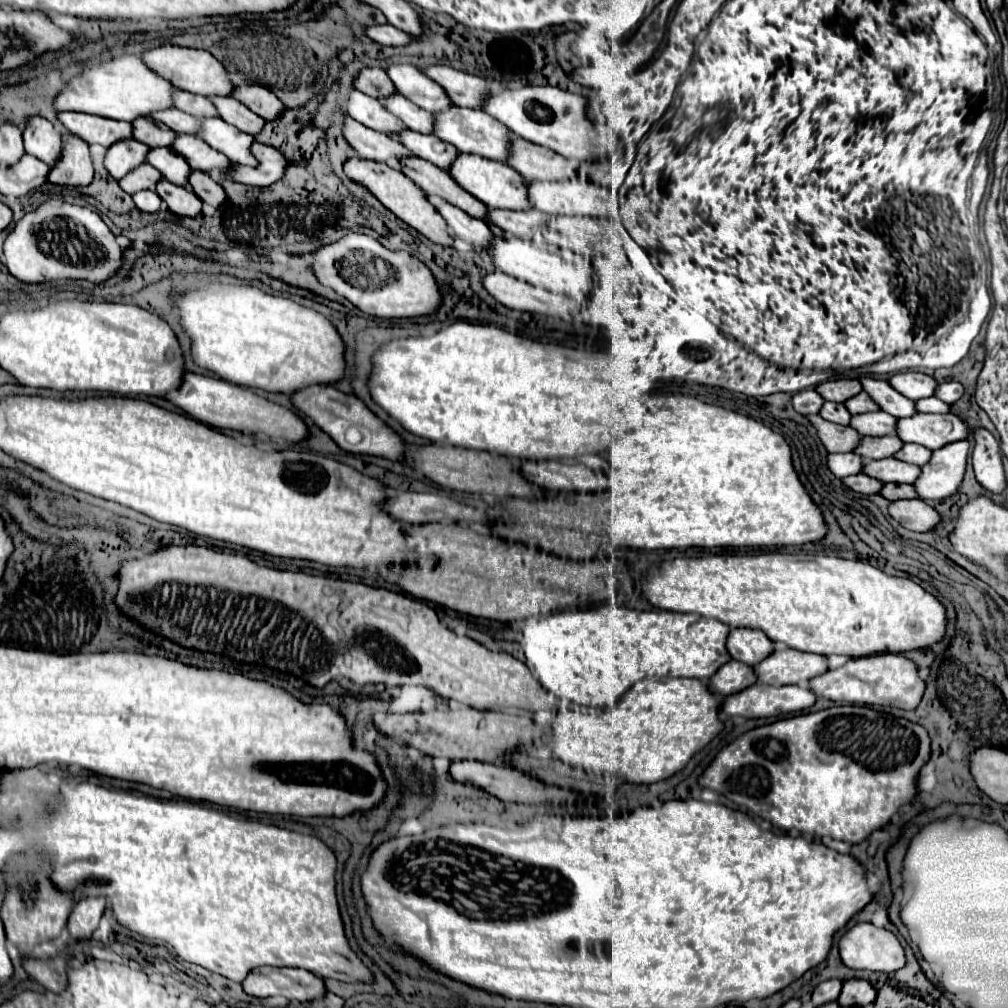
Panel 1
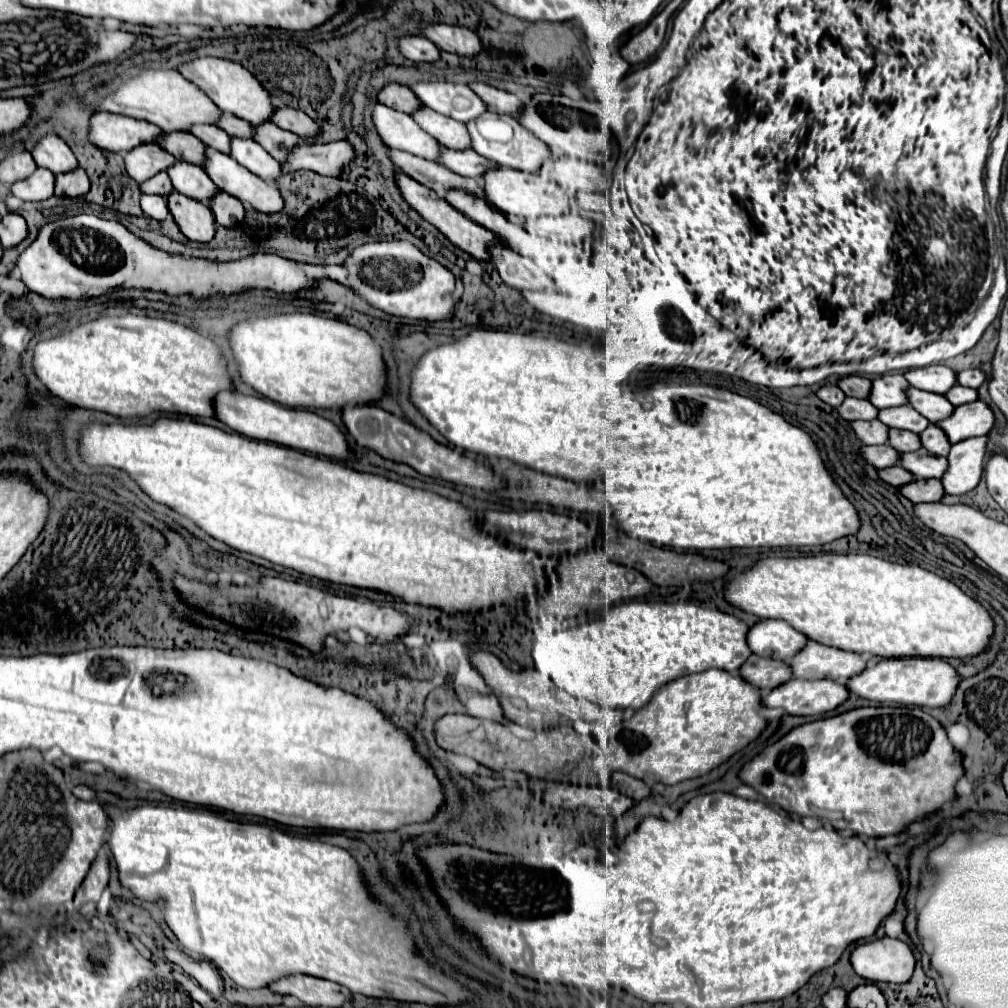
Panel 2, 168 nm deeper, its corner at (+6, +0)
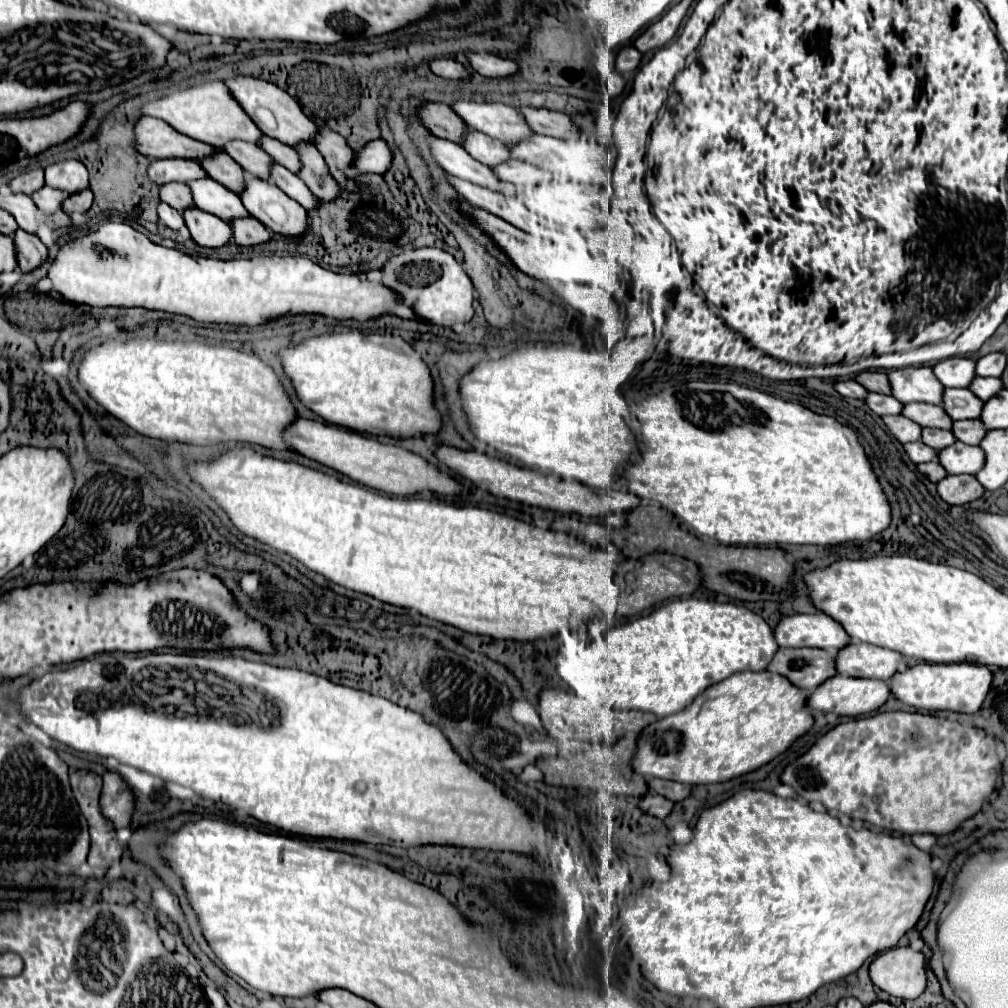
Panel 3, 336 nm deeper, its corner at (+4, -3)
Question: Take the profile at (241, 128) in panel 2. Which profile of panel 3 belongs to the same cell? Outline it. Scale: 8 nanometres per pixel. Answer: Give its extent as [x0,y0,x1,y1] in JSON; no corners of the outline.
[260,136,300,174]

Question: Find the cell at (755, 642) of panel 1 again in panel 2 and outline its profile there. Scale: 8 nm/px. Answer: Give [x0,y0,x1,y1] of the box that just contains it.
[746,621,806,659]

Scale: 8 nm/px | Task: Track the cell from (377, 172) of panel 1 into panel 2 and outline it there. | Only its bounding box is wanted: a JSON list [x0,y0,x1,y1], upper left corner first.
[394,173,498,261]

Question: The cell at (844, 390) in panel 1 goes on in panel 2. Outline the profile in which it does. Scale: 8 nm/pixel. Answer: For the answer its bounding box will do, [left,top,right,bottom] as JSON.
[838,375,870,399]

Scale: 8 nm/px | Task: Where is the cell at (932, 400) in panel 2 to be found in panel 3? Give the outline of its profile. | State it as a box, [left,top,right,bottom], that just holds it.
[944,388,982,420]

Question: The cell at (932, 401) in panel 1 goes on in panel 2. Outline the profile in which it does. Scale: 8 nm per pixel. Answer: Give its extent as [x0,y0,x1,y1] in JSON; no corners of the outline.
[944,385,976,405]

